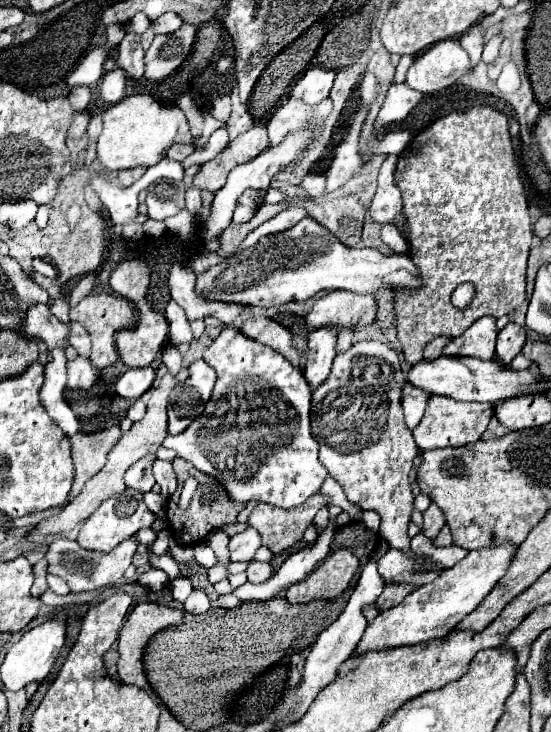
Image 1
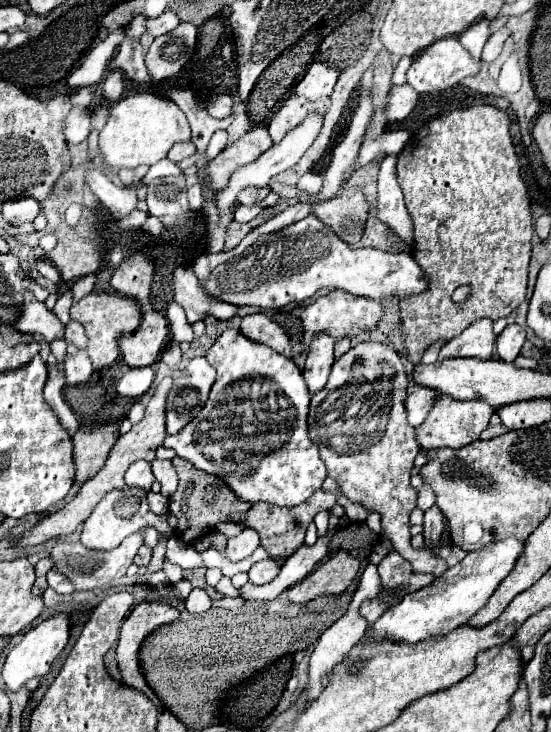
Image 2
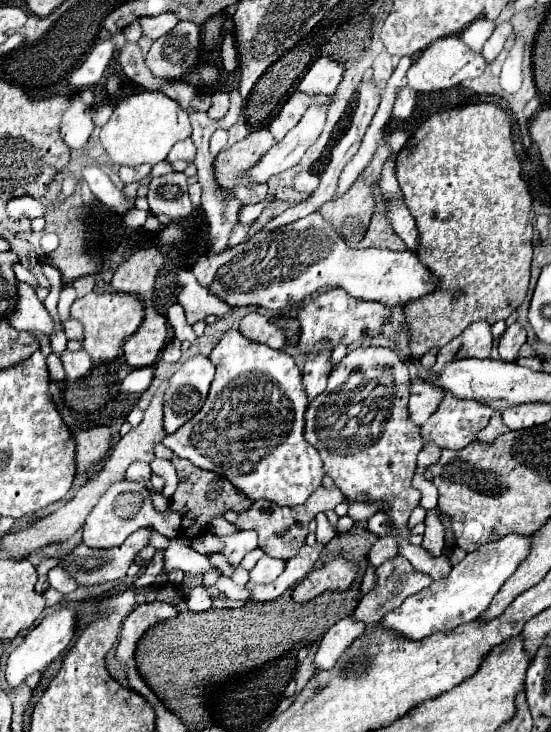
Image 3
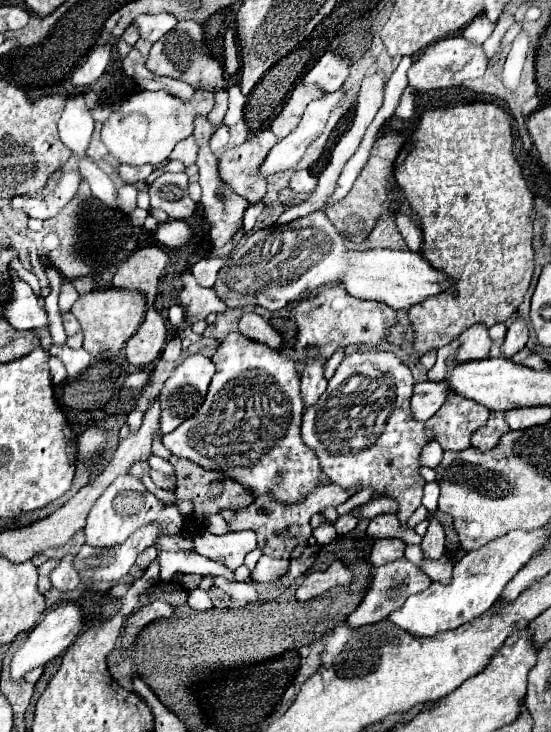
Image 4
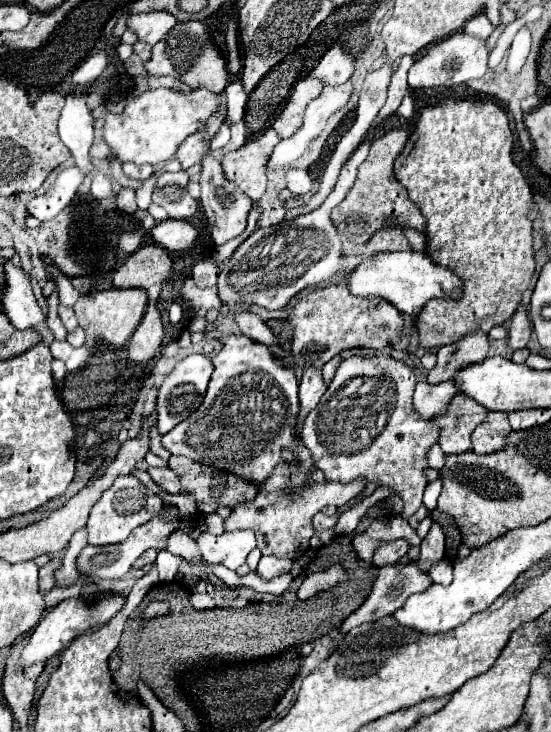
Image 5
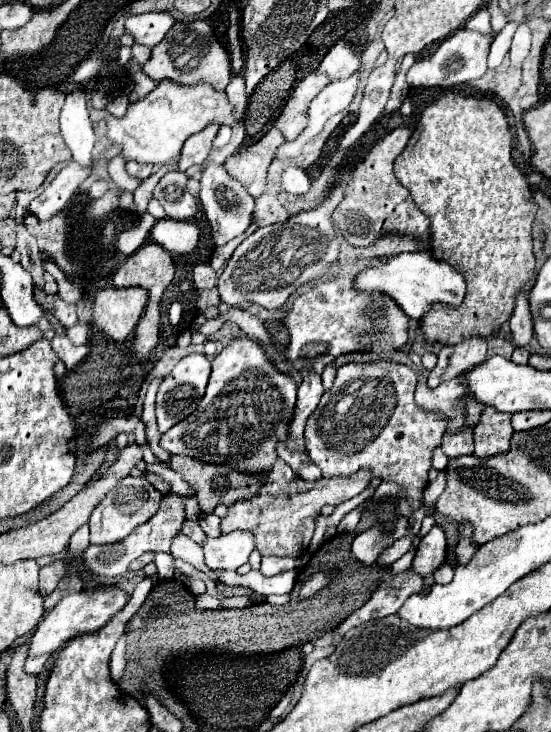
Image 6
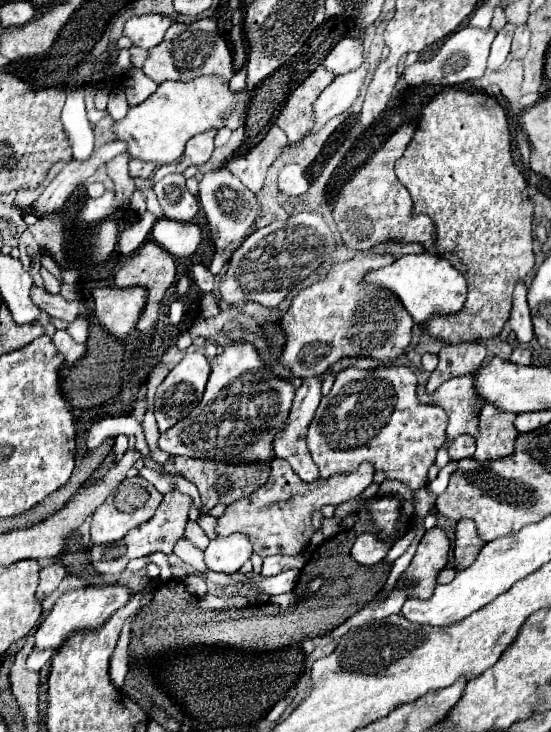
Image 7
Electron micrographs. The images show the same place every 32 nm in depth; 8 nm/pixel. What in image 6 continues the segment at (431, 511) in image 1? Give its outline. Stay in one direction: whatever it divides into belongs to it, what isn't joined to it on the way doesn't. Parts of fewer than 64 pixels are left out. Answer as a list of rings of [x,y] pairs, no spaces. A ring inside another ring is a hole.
[[[434,526],[418,544],[412,570],[424,578],[424,588],[418,594],[430,592],[434,584],[434,570],[446,562],[446,536],[440,526]]]

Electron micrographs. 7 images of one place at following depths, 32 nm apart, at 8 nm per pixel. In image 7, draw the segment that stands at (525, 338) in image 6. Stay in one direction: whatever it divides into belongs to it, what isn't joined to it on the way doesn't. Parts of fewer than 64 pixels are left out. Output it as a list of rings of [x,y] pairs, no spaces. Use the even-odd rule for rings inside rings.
[[[520,280],[514,288],[514,300],[512,300],[512,310],[510,310],[510,326],[516,332],[518,344],[528,344],[534,338],[532,330],[532,318],[530,310],[526,304],[526,284]]]

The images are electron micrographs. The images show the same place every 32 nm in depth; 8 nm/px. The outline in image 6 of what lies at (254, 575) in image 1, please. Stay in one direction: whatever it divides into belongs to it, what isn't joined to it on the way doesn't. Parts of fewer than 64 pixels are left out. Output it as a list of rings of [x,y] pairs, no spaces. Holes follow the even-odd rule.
[[[266,556],[262,558],[262,566],[260,572],[264,576],[276,576],[284,570],[292,570],[296,568],[296,560],[294,558],[282,558],[282,556]]]

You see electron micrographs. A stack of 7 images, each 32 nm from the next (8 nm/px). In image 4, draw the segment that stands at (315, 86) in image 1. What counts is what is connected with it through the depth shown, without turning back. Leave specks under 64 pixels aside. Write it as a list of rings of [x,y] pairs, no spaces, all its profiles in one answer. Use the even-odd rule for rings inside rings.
[[[326,52],[318,64],[308,72],[304,82],[318,84],[320,90],[334,90],[340,88],[350,74],[350,62],[348,58],[340,56],[338,52]]]

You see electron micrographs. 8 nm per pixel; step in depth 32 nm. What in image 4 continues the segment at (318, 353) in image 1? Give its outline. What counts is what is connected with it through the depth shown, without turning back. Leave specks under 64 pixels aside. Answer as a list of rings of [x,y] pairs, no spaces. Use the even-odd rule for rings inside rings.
[[[306,364],[302,372],[302,386],[300,394],[304,400],[304,412],[318,402],[318,398],[326,390],[326,378],[324,378],[324,364]]]

